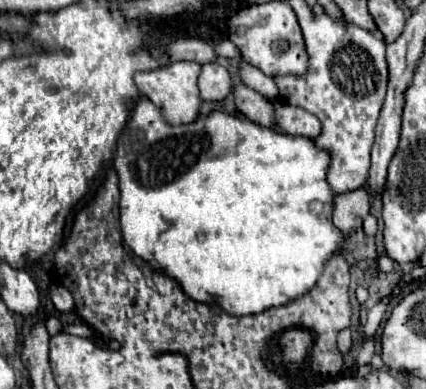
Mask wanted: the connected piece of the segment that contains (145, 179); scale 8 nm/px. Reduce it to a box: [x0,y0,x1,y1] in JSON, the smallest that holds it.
[115,97,345,315]

